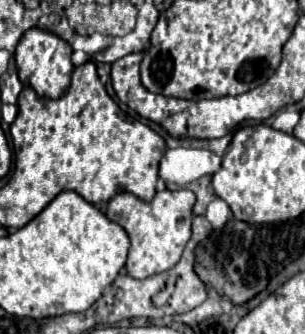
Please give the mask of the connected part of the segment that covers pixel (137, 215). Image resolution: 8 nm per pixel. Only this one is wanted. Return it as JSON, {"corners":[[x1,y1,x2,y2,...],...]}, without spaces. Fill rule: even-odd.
{"corners":[[163,190,157,192,151,202,143,202,129,192,121,192,107,204,107,218,117,222,131,238,131,248,127,256,125,270,129,276,143,280,159,272,171,270,183,254,191,238,191,210,195,204,195,194,189,190]]}

